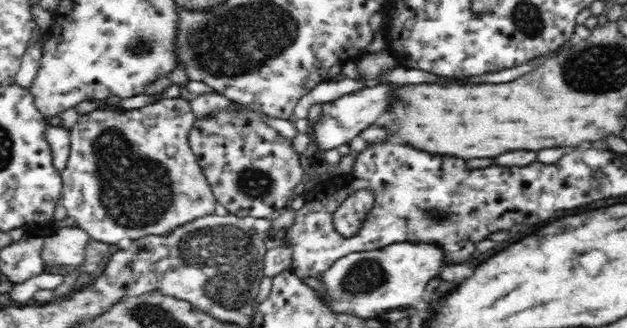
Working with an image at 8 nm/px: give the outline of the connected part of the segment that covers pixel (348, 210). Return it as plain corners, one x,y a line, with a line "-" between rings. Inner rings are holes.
362,189
350,195
333,212
333,223
340,234
345,237
354,235
363,225
364,217
374,204
374,193

